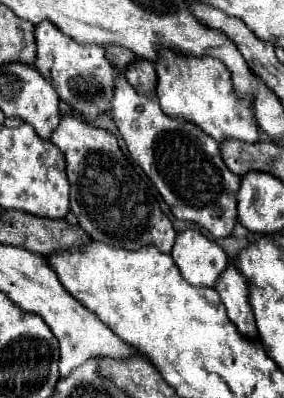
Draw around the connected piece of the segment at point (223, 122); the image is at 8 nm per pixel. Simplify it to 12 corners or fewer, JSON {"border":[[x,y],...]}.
{"border":[[157,48],[157,100],[213,140],[257,142],[227,66]]}

